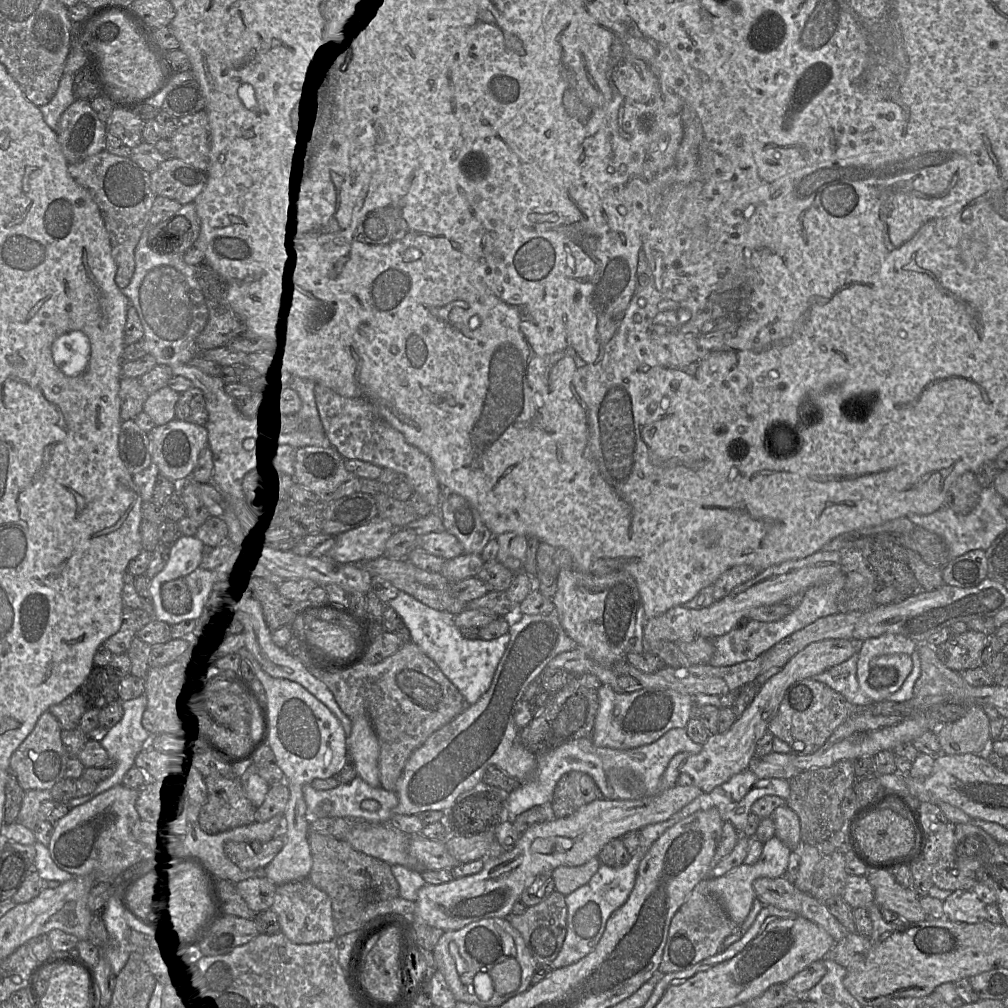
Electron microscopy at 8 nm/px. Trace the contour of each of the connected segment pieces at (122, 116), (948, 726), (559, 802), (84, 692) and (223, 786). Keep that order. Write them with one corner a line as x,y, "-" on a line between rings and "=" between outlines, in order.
114,108
106,122
106,129
132,149
143,142
143,123
144,121
133,111
=
976,704
957,721
939,725
935,732
942,754
985,754
991,745
990,719
=
571,771
559,779
554,789
551,807
555,818
562,818
601,798
601,791
591,776
=
94,665
79,687
86,710
100,709
121,701
119,696
121,678
110,665
=
238,777
205,778
205,783
208,791
207,801
199,808
199,825
205,833
215,835
255,822
257,808
246,797

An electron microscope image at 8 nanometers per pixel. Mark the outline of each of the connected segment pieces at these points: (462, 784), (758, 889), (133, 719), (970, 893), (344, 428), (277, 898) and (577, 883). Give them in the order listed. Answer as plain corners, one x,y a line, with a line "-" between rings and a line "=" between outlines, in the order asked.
556,613
519,616
520,619
509,627
510,640
497,665
488,690
476,703
469,705
452,721
435,731
408,759
397,783
398,805
393,809
393,815
418,815
425,811
449,810
461,793
473,789
482,782
482,777
490,766
502,770
521,783
533,778
536,770
536,754
518,741
520,730
514,722
514,707
522,699
530,683
538,680
547,664
554,657
560,653
574,650
578,645
567,635
=
784,876
757,878
753,882
753,889
764,906
772,905
794,912
822,927
836,942
849,933
829,911
825,902
820,902
809,893
800,891
=
142,694
135,699
122,701
122,707
124,709
124,715
122,719
115,726
109,729
106,736
100,741
101,745
107,751
109,758
113,759
116,762
116,771
110,777
99,782
92,793
72,799
69,802
71,808
88,802
100,793
116,785
122,784
126,772
135,765
136,756
146,747
153,747
151,746
152,734
147,731
142,725
142,717
146,706
147,697
145,694
=
973,889
952,891
943,901
944,917
955,922
975,924
986,920
986,904
=
322,384
316,385
315,396
325,434
331,446
343,458
362,460
403,474
413,492
420,495
434,511
439,512
440,483
431,459
424,452
408,443
399,430
379,417
362,401
342,396
=
308,878
278,885
270,909
278,917
280,931
295,944
328,942
336,938
331,899
=
597,856
581,866
559,866
555,868
551,873
555,890
567,896
588,883
599,869
600,864

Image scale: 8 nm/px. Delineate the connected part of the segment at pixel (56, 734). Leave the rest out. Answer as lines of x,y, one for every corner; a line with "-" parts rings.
45,711
37,720
33,730
15,749
10,757
10,772
17,777
18,783
26,792
32,789
49,790
65,778
66,765
69,760
61,739
62,728
58,720

